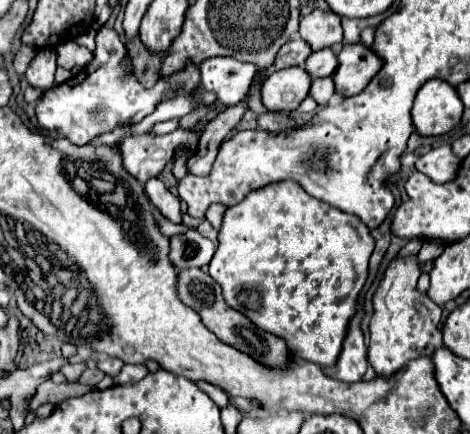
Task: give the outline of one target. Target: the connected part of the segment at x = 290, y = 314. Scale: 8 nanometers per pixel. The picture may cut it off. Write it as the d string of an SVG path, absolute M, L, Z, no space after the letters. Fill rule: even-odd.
M280 181L280 183L268 185L264 189L252 191L248 197L244 197L244 201L240 205L234 205L234 207L226 209L224 219L222 219L222 227L218 231L218 249L216 249L216 253L210 261L210 277L222 287L224 299L232 309L244 313L256 327L286 339L288 349L292 351L294 357L312 361L312 363L322 365L322 367L330 367L330 365L336 363L336 357L340 355L342 341L344 341L346 329L348 329L348 321L352 319L352 313L356 309L358 293L362 291L362 287L366 283L366 277L368 277L368 259L370 259L372 251L374 251L374 239L372 239L370 229L366 227L366 223L360 221L360 217L348 215L348 213L344 213L344 211L340 211L332 205L326 205L326 203L314 199L300 185L296 185L296 181Z

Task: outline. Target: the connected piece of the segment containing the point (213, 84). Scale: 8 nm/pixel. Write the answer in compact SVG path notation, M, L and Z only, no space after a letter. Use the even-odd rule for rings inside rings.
M212 57L200 65L200 83L204 89L214 91L224 105L238 105L256 75L256 67L240 63L232 57Z

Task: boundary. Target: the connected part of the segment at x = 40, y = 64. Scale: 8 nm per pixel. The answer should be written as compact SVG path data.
M42 49L36 59L32 59L32 65L26 71L26 79L30 85L40 89L52 89L54 83L54 71L56 71L56 51L54 49Z

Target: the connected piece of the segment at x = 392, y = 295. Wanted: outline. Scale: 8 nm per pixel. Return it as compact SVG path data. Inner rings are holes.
M394 259L374 293L374 315L370 321L370 345L368 363L374 367L376 377L390 379L408 361L434 353L442 347L442 331L438 329L442 309L430 301L428 295L416 289L420 277L418 259Z

